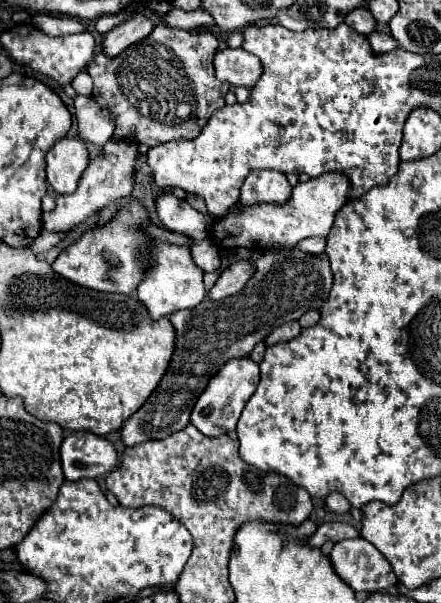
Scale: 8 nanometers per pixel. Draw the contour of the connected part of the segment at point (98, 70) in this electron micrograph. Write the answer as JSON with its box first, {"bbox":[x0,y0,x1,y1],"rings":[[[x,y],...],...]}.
{"bbox":[87,26,231,146],"rings":[[[155,26],[153,32],[121,52],[117,58],[109,60],[103,52],[93,58],[87,66],[87,74],[93,78],[93,98],[99,98],[99,104],[113,110],[115,118],[115,138],[127,138],[135,134],[135,140],[145,146],[155,146],[171,140],[191,140],[197,138],[211,118],[211,114],[225,106],[225,94],[231,90],[229,84],[223,84],[215,78],[213,56],[217,52],[217,38],[211,32],[187,32],[167,26]]]}

